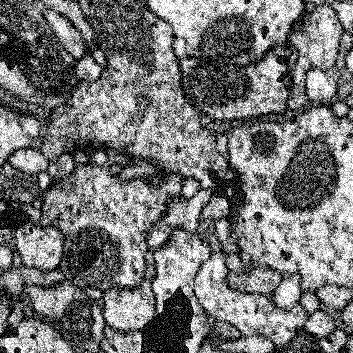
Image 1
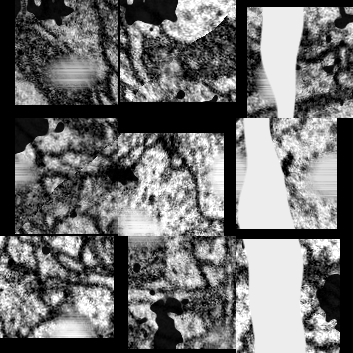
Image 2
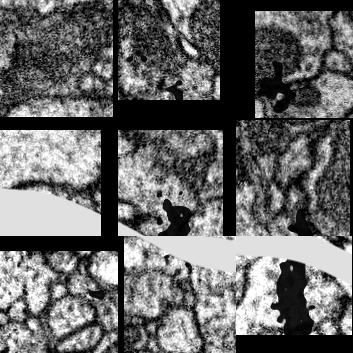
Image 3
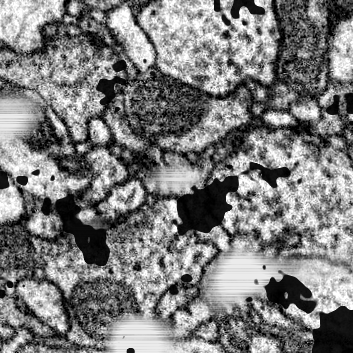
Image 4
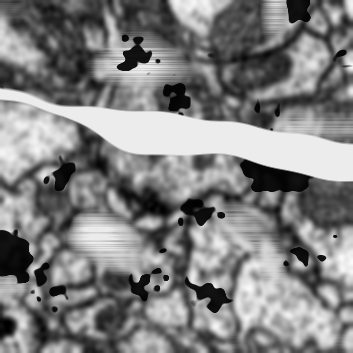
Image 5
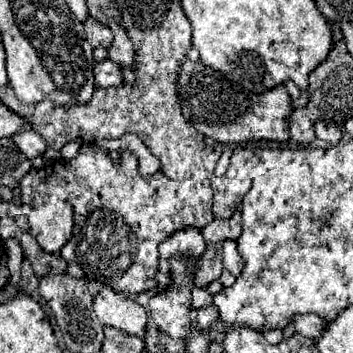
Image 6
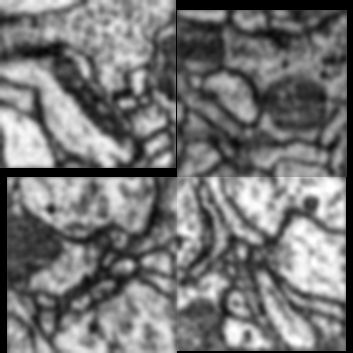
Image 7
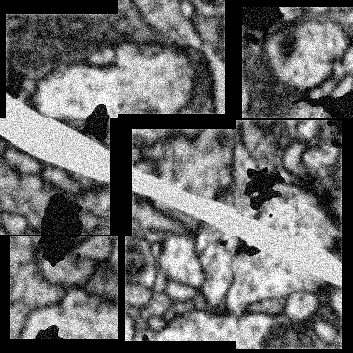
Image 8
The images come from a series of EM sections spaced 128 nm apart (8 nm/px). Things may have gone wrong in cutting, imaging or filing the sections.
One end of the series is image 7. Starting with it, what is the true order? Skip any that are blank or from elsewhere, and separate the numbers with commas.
7, 4, 2, 6, 1, 5, 3, 8

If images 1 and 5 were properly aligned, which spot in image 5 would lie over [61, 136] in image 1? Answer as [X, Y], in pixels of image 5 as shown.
[87, 156]

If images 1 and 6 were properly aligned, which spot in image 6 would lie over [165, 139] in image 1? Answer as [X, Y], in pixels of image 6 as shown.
[163, 149]

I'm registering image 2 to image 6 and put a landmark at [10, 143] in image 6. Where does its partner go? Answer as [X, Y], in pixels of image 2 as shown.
[32, 187]

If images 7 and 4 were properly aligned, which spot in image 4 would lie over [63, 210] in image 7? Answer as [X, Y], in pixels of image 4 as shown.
[200, 67]

